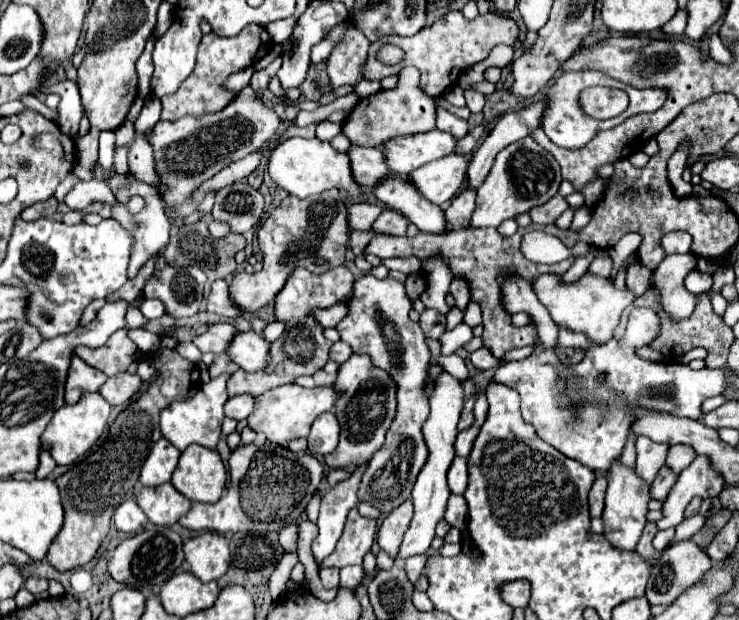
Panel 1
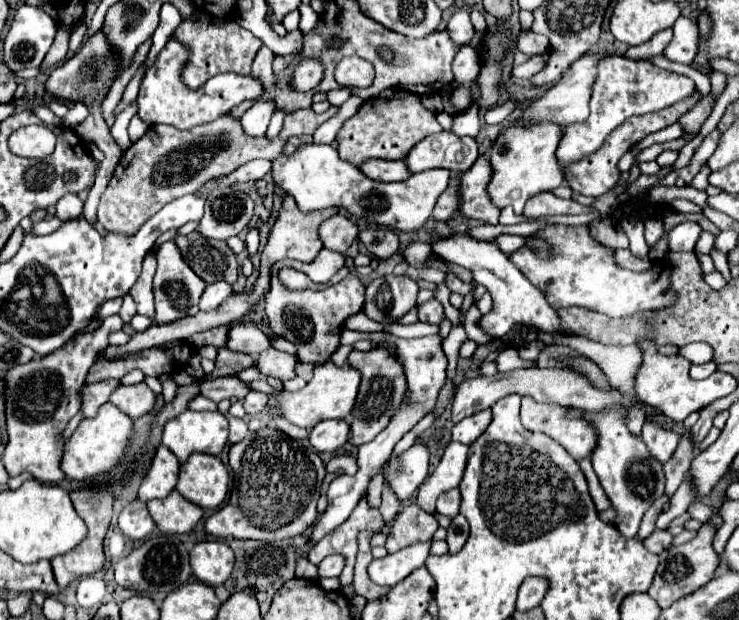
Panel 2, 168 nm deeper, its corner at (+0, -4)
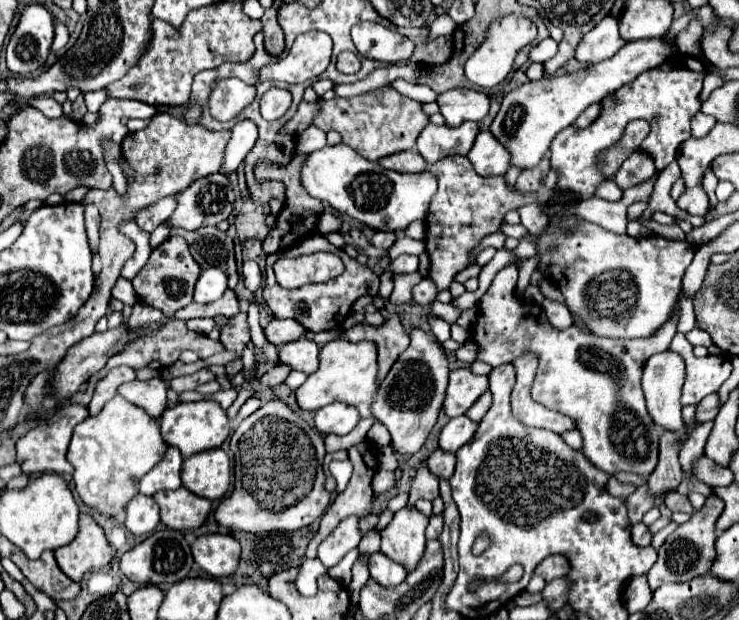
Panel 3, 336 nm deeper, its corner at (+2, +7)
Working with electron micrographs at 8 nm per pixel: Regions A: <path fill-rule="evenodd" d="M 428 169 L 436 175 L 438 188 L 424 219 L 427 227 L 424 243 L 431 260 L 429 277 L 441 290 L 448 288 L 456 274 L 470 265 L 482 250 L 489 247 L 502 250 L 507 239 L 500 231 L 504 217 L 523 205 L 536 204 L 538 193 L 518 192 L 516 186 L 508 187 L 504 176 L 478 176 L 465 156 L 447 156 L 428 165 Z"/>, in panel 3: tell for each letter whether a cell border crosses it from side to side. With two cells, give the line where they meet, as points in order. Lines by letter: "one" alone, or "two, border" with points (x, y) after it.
A: two, border (499, 231), (485, 235), (470, 250), (468, 257), (471, 260)

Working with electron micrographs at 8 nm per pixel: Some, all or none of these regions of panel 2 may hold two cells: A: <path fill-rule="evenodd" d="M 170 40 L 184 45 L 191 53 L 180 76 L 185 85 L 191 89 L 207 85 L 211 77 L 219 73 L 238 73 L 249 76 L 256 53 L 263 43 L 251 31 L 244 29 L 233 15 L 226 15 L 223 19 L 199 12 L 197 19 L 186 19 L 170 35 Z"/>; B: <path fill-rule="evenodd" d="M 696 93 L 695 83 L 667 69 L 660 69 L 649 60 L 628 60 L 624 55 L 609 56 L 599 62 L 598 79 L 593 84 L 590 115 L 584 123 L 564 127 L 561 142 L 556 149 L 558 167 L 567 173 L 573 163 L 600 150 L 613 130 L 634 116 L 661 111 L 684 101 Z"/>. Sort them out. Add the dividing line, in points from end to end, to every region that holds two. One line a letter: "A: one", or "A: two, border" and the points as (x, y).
A: one
B: one

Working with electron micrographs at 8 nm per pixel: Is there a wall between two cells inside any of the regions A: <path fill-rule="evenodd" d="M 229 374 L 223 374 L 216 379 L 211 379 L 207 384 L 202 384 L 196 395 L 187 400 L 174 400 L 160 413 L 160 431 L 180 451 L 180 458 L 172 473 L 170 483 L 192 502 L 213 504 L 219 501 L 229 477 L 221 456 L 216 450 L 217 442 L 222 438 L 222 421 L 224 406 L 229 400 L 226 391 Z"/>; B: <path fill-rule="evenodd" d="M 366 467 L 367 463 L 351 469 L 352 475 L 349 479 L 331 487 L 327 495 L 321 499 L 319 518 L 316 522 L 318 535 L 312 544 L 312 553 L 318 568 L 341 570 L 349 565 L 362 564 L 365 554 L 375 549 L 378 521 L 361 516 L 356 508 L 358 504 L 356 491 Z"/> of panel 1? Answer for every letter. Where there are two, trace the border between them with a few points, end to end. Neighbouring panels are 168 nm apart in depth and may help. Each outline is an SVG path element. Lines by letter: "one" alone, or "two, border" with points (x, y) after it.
A: two, border (215, 449), (208, 448), (203, 444), (192, 443), (180, 452)
B: two, border (355, 508), (353, 507), (346, 515), (342, 533), (334, 549), (323, 560), (322, 567)

